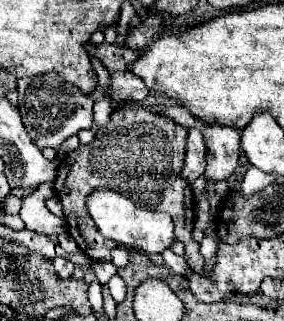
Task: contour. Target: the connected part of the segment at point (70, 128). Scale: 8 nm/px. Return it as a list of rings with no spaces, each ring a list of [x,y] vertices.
[[[41,74],[33,78],[17,80],[19,92],[19,112],[23,116],[23,124],[31,136],[31,140],[39,146],[59,148],[69,136],[77,134],[83,128],[91,128],[93,124],[93,100],[81,94],[71,82],[55,82],[51,74]]]

